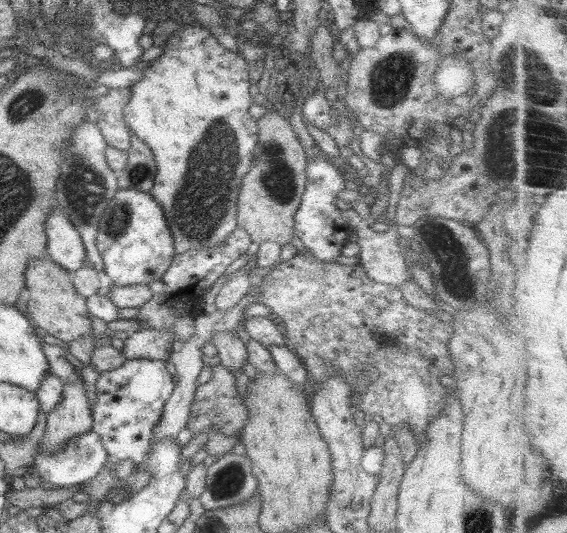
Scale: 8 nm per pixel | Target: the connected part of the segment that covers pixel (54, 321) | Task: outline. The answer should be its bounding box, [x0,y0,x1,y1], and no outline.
[24,257,94,343]

